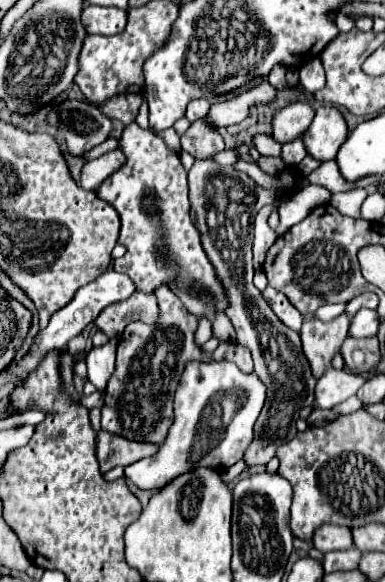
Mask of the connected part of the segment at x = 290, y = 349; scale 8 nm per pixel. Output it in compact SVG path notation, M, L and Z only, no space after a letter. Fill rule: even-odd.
M207 116L199 118L189 126L189 130L180 136L183 150L197 158L195 166L189 170L189 200L191 200L191 218L201 234L201 246L207 258L217 270L217 280L221 282L225 294L229 294L229 306L225 310L237 332L237 344L243 344L251 350L255 362L255 374L267 386L267 400L261 410L261 416L255 424L255 438L245 452L247 466L267 464L283 438L283 444L293 440L297 434L295 422L299 420L299 410L303 404L313 402L315 378L311 374L309 362L301 350L301 338L295 330L289 330L265 304L261 292L253 286L253 220L257 212L271 202L281 202L285 196L273 190L261 190L247 174L235 174L235 178L225 178L223 170L211 162L211 156L225 148L219 130L209 126Z

